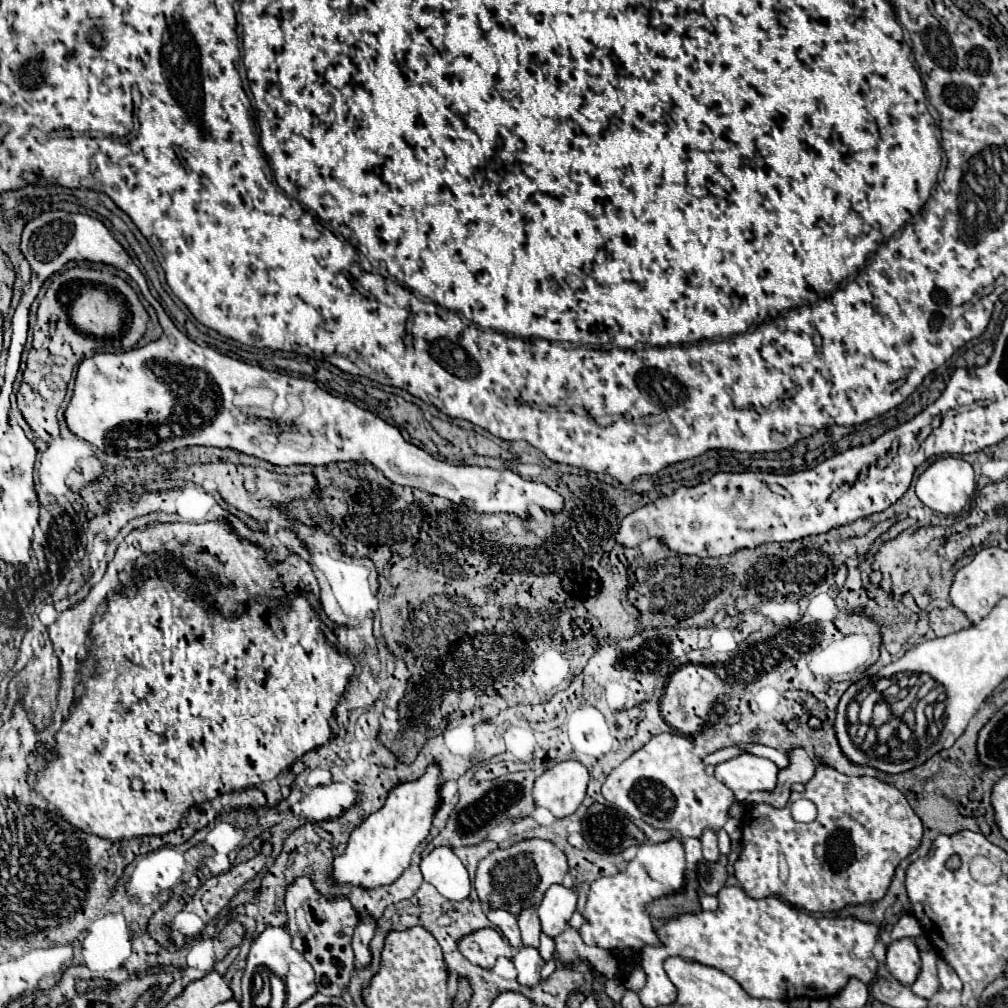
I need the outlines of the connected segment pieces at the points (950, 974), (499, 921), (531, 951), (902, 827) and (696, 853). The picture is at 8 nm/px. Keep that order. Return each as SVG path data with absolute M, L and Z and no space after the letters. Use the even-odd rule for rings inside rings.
M938 957L938 977L940 977L940 985L944 989L962 989L962 981L956 975L956 971L952 969L952 965L948 965L948 961L944 961L942 957Z
M488 905L486 917L502 931L502 935L508 939L508 943L510 943L514 949L518 949L518 947L522 945L522 941L520 941L520 929L518 929L518 925L516 925L516 917L514 917L510 911L506 911L506 909L502 909L502 907L490 907L490 905Z
M522 945L514 955L514 965L518 969L518 983L530 987L540 981L540 971L544 967L544 959L540 957L536 947Z
M826 763L816 767L816 773L806 783L804 793L792 793L786 807L776 809L772 805L754 805L742 821L742 851L734 865L734 875L738 877L744 891L750 897L780 895L796 907L808 911L838 911L848 903L878 901L884 897L896 865L910 855L922 839L922 821L908 805L906 797L894 787L876 777L850 777L838 773ZM798 799L808 799L816 805L818 815L812 823L798 823L790 813L790 805Z
M688 837L682 841L684 843L684 849L686 849L686 859L690 863L700 863L702 861L702 845L696 837Z

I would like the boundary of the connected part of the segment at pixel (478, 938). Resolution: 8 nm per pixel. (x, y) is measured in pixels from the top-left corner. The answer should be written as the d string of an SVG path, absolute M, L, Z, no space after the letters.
M484 927L484 929L472 931L470 935L464 935L458 941L458 949L470 963L476 963L486 969L490 969L498 957L514 955L512 947L492 927Z

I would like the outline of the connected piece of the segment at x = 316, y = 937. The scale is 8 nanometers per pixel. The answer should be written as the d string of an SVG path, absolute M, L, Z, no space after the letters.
M301 876L286 888L284 903L288 911L286 931L292 937L292 947L298 949L316 971L318 991L324 995L340 995L354 971L352 935L358 913L354 911L350 899L344 895L328 899L326 895L316 891L309 878Z

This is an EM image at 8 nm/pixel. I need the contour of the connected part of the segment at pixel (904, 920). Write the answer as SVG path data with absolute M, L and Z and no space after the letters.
M908 913L908 915L902 915L900 921L894 925L894 929L890 933L890 941L896 941L900 937L918 937L922 933L924 933L924 929L922 929L920 921Z

